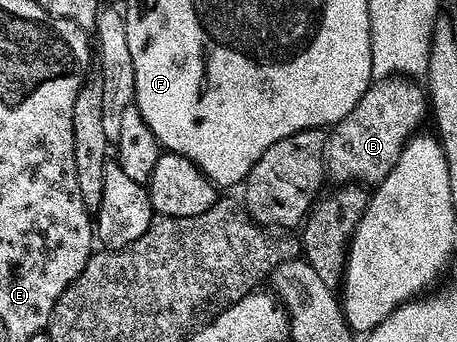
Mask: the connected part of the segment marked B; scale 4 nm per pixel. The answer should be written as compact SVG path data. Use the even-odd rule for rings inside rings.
M392 77L372 82L354 109L330 128L323 165L328 180L336 184L356 182L377 185L393 169L407 140L420 130L429 115L426 90L414 78Z

